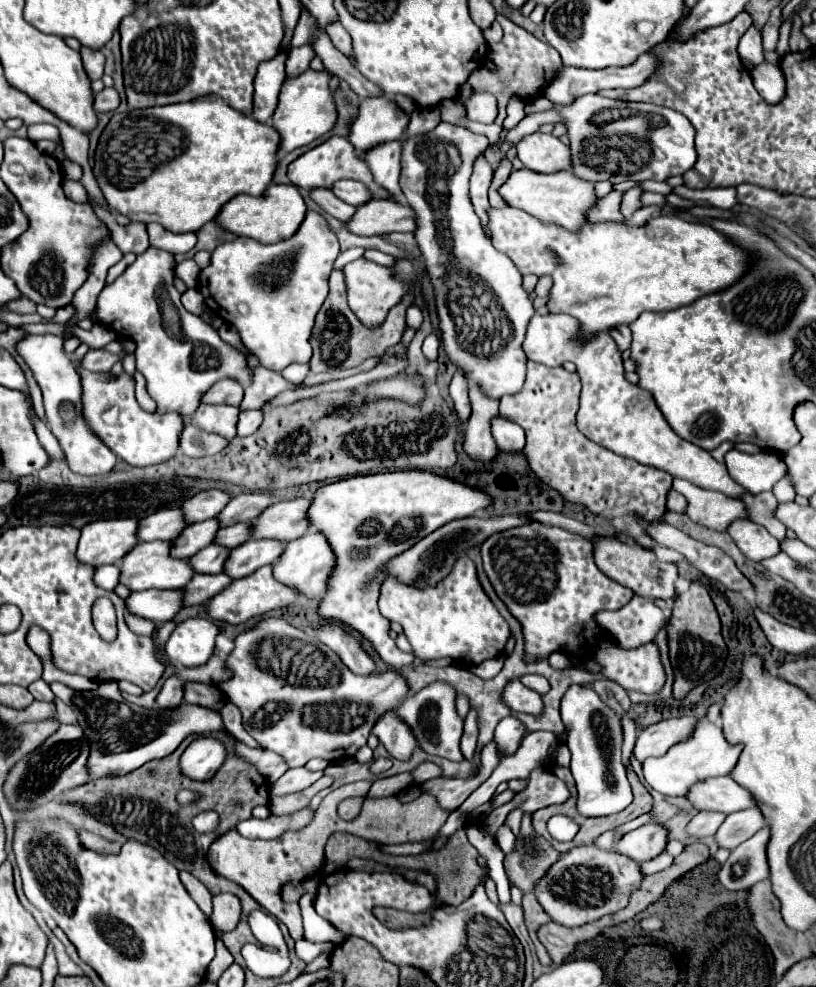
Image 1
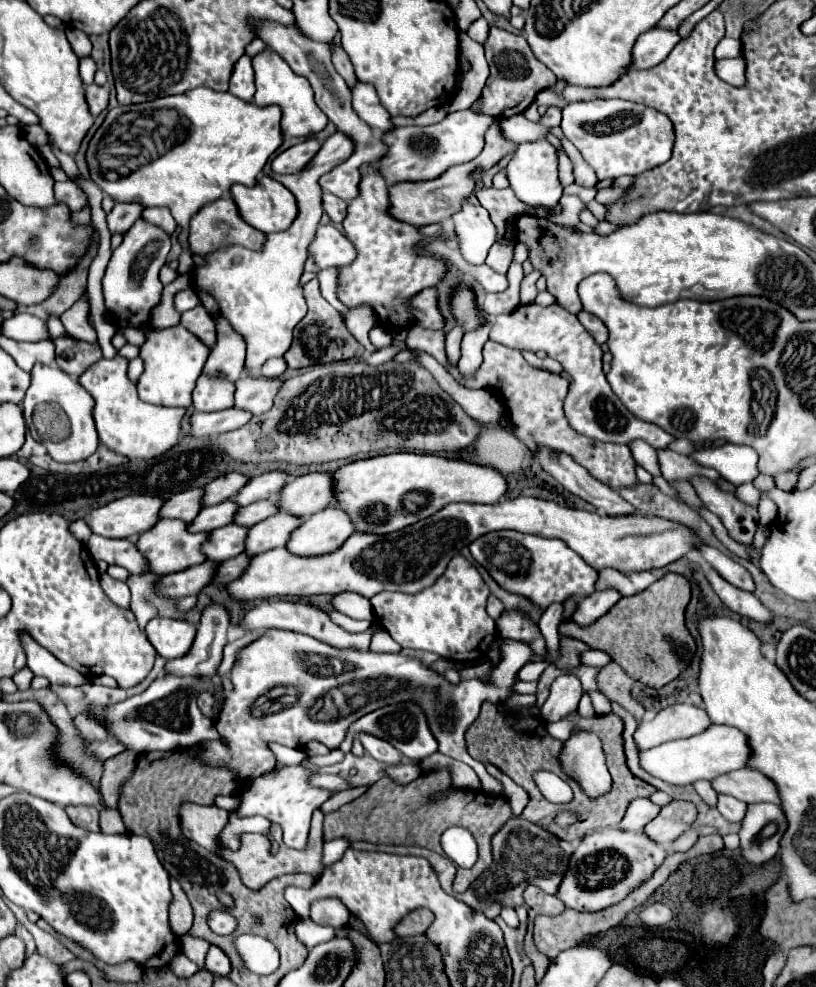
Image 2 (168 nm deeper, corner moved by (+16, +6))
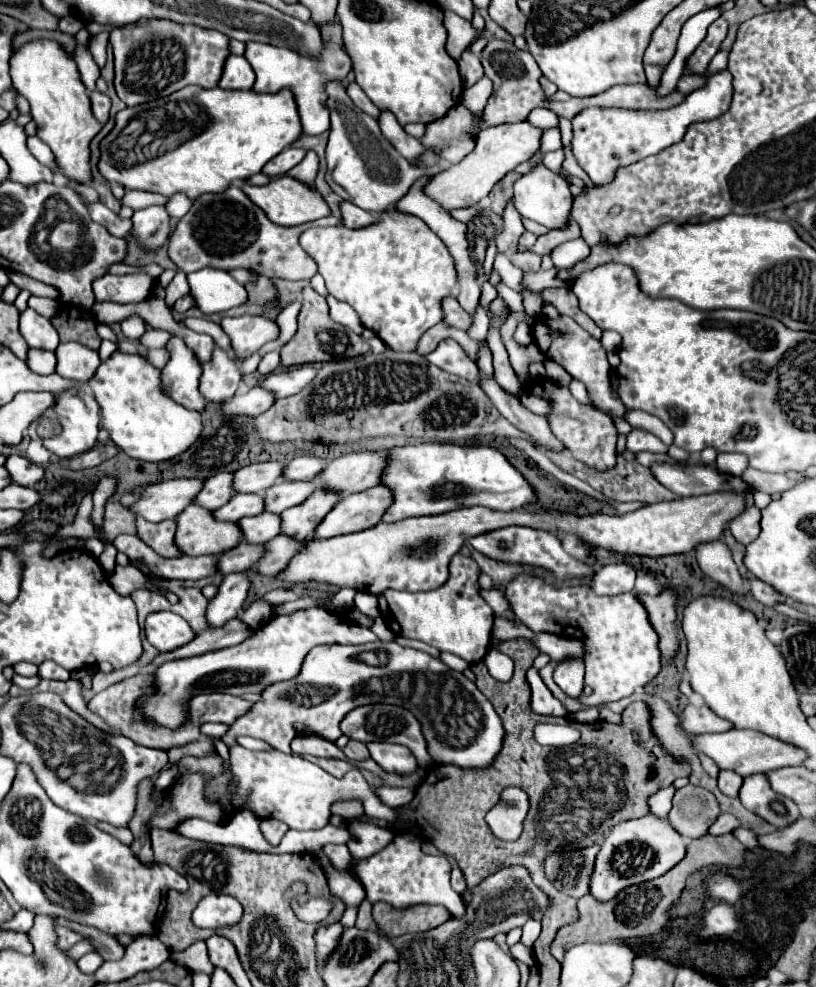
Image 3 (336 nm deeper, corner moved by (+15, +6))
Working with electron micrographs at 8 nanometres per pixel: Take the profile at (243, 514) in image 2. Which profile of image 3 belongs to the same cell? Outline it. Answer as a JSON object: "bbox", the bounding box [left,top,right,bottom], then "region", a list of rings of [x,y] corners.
{"bbox":[263,481,317,515],"region":[[[283,481],[283,483],[275,483],[269,489],[265,489],[265,493],[263,493],[265,511],[279,515],[281,511],[303,503],[315,489],[317,487],[315,487],[313,481],[297,481],[297,483]]]}

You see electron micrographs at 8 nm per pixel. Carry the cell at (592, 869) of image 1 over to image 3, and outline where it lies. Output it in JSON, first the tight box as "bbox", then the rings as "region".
{"bbox":[589,815,685,903],"region":[[[645,815],[641,819],[623,821],[611,829],[601,845],[601,851],[597,853],[589,881],[589,895],[601,903],[611,901],[617,897],[619,891],[631,885],[639,885],[665,875],[665,871],[675,867],[683,857],[685,841],[681,835],[677,835],[677,831],[673,831],[667,819]]]}

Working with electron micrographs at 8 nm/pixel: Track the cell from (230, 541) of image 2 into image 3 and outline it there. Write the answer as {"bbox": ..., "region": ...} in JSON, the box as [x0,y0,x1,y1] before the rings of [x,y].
{"bbox":[237,513,279,545],"region":[[[259,513],[237,521],[237,527],[243,533],[243,541],[249,545],[259,545],[273,539],[279,531],[279,515]]]}

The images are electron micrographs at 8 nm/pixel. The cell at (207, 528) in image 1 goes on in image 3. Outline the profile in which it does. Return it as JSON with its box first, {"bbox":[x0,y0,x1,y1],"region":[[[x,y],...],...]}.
{"bbox":[213,493,263,521],"region":[[[237,493],[231,497],[229,503],[225,503],[225,507],[219,507],[217,511],[213,511],[213,517],[217,521],[237,521],[243,517],[251,517],[251,515],[259,515],[263,511],[261,507],[261,495],[245,495],[245,493]]]}

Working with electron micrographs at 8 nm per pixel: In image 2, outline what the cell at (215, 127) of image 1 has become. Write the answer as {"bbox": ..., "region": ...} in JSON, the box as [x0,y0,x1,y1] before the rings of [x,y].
{"bbox":[88,87,282,273],"region":[[[196,87],[196,89],[190,89],[190,91],[186,91],[186,93],[182,93],[182,95],[170,95],[170,97],[160,97],[160,99],[156,99],[152,105],[150,103],[144,103],[144,107],[136,107],[136,111],[144,111],[144,113],[150,113],[148,109],[156,109],[156,113],[160,113],[160,115],[166,115],[166,119],[168,121],[164,121],[164,125],[170,129],[170,135],[168,135],[168,139],[164,139],[164,141],[156,141],[160,147],[158,147],[158,155],[156,155],[156,159],[150,159],[148,163],[136,163],[136,165],[132,165],[132,163],[128,163],[128,161],[108,161],[108,163],[104,163],[104,159],[98,155],[98,157],[94,157],[94,159],[90,159],[90,163],[88,163],[88,167],[90,167],[90,179],[104,191],[104,193],[108,193],[114,201],[140,201],[144,207],[170,207],[170,211],[172,211],[172,217],[176,219],[176,223],[180,225],[182,228],[182,232],[178,236],[178,239],[182,245],[183,252],[179,258],[179,266],[178,273],[191,273],[195,264],[192,259],[192,254],[188,251],[188,234],[189,234],[189,222],[192,219],[192,215],[204,205],[204,203],[210,203],[210,201],[216,201],[216,199],[220,199],[220,197],[226,197],[226,195],[230,195],[230,187],[234,185],[234,183],[242,183],[242,185],[246,185],[246,187],[252,187],[254,183],[256,183],[256,177],[258,177],[258,173],[264,169],[264,165],[266,165],[266,161],[268,161],[268,157],[282,145],[282,127],[280,127],[280,119],[282,119],[282,109],[278,107],[278,105],[268,105],[268,107],[258,107],[256,103],[252,103],[252,101],[242,101],[242,99],[238,99],[238,97],[234,97],[232,93],[220,93],[220,91],[212,91],[212,89],[208,89],[208,87]]]}

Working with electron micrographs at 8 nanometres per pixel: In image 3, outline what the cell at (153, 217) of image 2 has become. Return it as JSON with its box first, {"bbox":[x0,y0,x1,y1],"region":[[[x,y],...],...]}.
{"bbox":[165,195,191,219],"region":[[[173,195],[165,205],[169,217],[173,217],[173,219],[181,219],[189,211],[189,207],[191,207],[191,203],[189,203],[189,199],[185,199],[185,195]]]}

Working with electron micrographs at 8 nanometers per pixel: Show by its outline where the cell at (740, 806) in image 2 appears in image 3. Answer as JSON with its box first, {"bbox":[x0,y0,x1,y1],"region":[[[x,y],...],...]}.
{"bbox":[719,771,743,799],"region":[[[719,771],[719,789],[723,795],[731,797],[731,799],[737,799],[739,797],[739,789],[741,789],[741,783],[743,783],[743,777],[739,775],[733,775],[733,771]]]}

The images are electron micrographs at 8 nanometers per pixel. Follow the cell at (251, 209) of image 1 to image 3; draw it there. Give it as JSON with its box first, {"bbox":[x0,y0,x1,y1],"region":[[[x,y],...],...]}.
{"bbox":[241,177,329,227],"region":[[[279,177],[279,179],[273,179],[269,185],[263,185],[263,187],[257,187],[257,185],[249,185],[249,183],[243,183],[241,191],[259,207],[265,211],[265,215],[269,217],[269,221],[273,221],[275,225],[283,225],[283,227],[293,227],[293,225],[303,225],[303,223],[309,223],[309,221],[315,221],[315,219],[321,219],[325,215],[329,215],[329,207],[327,203],[323,201],[323,197],[291,179],[291,177]]]}

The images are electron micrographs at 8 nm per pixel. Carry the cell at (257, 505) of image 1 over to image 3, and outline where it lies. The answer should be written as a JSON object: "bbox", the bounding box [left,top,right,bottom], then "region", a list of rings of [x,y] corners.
{"bbox":[281,455,327,481],"region":[[[313,455],[295,457],[283,469],[281,479],[287,479],[287,481],[311,481],[313,477],[317,477],[321,473],[321,469],[325,467],[325,463],[327,461],[323,461],[319,457],[313,457]]]}

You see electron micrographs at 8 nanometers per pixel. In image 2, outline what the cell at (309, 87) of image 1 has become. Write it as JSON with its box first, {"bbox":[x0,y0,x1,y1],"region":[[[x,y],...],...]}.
{"bbox":[252,49,328,137],"region":[[[264,49],[258,55],[252,57],[254,63],[254,73],[256,73],[256,93],[254,93],[254,103],[260,107],[266,105],[280,105],[282,107],[282,131],[284,135],[292,137],[310,137],[322,131],[328,123],[328,117],[320,111],[320,107],[314,101],[312,87],[308,79],[302,75],[296,75],[280,55],[276,55],[272,49]]]}

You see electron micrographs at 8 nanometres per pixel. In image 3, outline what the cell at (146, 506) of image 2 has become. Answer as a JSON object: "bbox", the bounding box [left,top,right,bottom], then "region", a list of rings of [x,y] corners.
{"bbox":[129,479,201,523],"region":[[[173,479],[157,485],[145,487],[141,497],[129,505],[133,515],[141,515],[151,523],[159,523],[165,519],[175,519],[201,489],[199,479]]]}

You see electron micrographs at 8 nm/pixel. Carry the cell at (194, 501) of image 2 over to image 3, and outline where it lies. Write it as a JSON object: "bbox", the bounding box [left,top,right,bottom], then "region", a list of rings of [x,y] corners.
{"bbox":[195,473,233,511],"region":[[[221,473],[221,475],[213,475],[209,477],[201,491],[197,493],[195,497],[195,505],[207,509],[207,511],[215,511],[217,507],[223,507],[231,495],[233,495],[233,489],[231,489],[231,473]]]}

